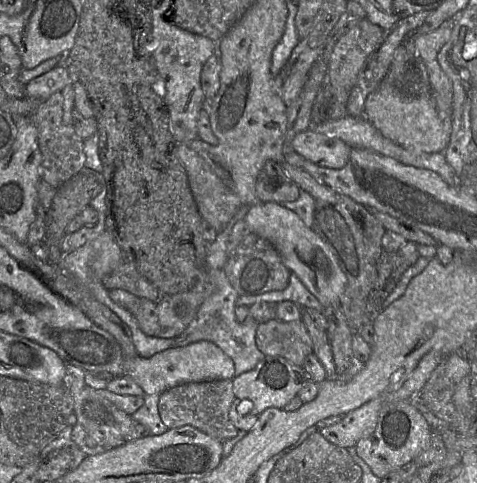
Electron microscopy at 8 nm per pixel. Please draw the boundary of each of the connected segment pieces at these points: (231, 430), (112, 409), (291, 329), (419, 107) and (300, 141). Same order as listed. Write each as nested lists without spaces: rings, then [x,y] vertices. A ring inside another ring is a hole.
[[[231,379],[183,383],[160,394],[158,411],[168,429],[192,426],[224,442],[239,432],[229,419],[229,410],[235,398]]]
[[[66,365],[63,383],[74,402],[73,413],[76,416],[76,423],[72,430],[72,440],[86,456],[102,454],[130,441],[149,436],[147,429],[142,424],[87,385],[85,375],[85,370]]]
[[[301,320],[261,322],[257,326],[255,342],[265,357],[282,357],[298,367],[312,353],[311,338]]]
[[[385,79],[367,97],[364,117],[381,134],[400,146],[426,153],[443,153],[449,144],[452,121],[437,110],[432,96],[408,97]]]
[[[311,129],[295,136],[293,148],[305,160],[331,169],[343,168],[352,150],[343,140],[328,137]]]

